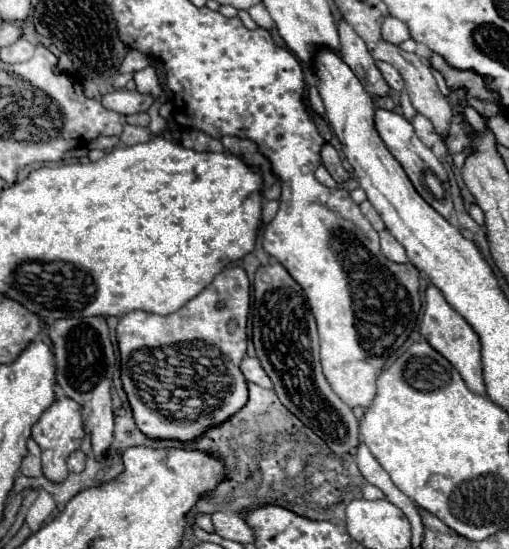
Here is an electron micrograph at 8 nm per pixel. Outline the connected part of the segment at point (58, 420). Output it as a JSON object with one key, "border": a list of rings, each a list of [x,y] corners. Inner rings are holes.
{"border":[[[68,397],[56,399],[44,413],[42,417],[32,425],[32,439],[40,445],[42,449],[42,473],[48,481],[60,483],[68,477],[66,469],[66,457],[80,449],[80,441],[84,437],[84,427],[82,427],[82,409],[78,403],[74,403]]]}

